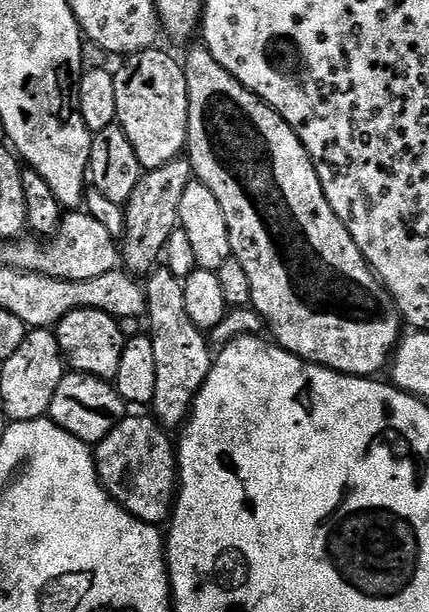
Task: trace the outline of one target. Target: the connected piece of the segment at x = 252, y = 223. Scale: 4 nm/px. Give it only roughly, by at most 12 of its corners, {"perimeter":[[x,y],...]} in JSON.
{"perimeter":[[197,45],[186,151],[277,346],[385,372],[404,320],[300,137]]}

